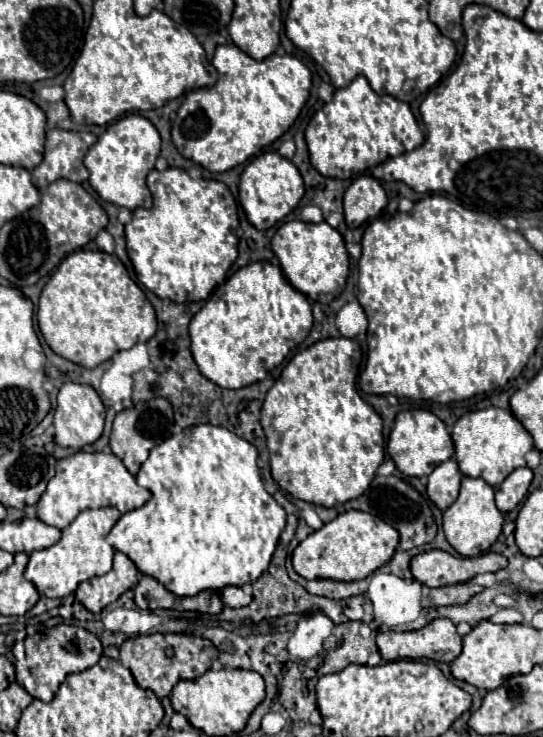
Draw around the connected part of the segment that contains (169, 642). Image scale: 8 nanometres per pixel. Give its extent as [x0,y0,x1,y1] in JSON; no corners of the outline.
[120,634,218,698]

